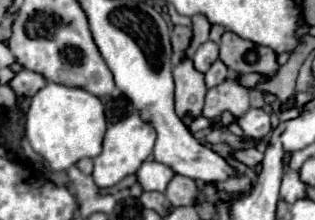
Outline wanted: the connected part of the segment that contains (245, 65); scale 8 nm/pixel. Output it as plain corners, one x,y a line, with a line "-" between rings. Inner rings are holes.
224,33
220,43
220,59
236,73
258,73
264,79
278,71
276,53
270,47
254,45
234,33

